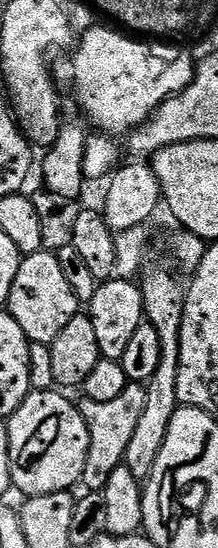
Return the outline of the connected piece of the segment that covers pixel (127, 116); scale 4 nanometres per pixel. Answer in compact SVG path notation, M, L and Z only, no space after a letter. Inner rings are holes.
M91 28L83 37L80 35L71 61L63 68L63 76L75 87L75 100L99 127L96 129L107 134L130 134L141 127L168 96L176 96L190 86L197 60L183 48L166 48L163 42L144 42L111 28Z

